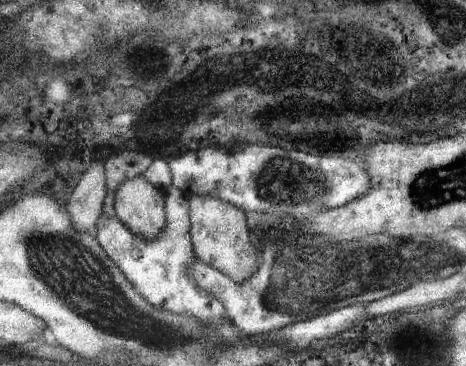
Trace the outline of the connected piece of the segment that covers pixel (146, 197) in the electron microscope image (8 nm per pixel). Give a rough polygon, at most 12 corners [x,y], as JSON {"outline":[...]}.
{"outline":[[139,176],[116,192],[116,216],[147,241],[167,228],[166,193]]}

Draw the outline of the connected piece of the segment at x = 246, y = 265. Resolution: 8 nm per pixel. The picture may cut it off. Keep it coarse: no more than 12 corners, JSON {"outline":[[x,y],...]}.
{"outline":[[189,194],[195,258],[235,284],[259,262],[243,210]]}

